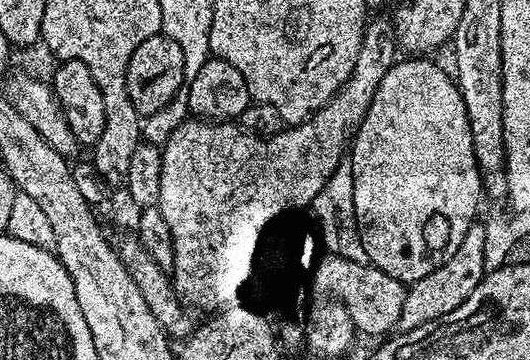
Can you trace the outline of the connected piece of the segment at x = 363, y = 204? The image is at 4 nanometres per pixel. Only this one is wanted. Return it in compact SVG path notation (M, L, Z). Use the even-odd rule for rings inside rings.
M407 57L404 63L392 62L391 68L381 77L381 85L377 85L377 93L365 113L365 117L359 122L359 129L353 136L353 142L349 147L349 162L353 173L353 204L356 215L356 225L359 227L360 241L364 243L367 262L371 266L389 273L397 281L404 285L410 285L429 277L433 269L437 269L465 241L465 233L476 222L475 214L479 211L479 198L483 199L484 183L479 174L478 163L475 160L474 137L471 135L470 118L462 93L459 92L459 84L450 74L447 75L435 63L430 63L427 57Z

